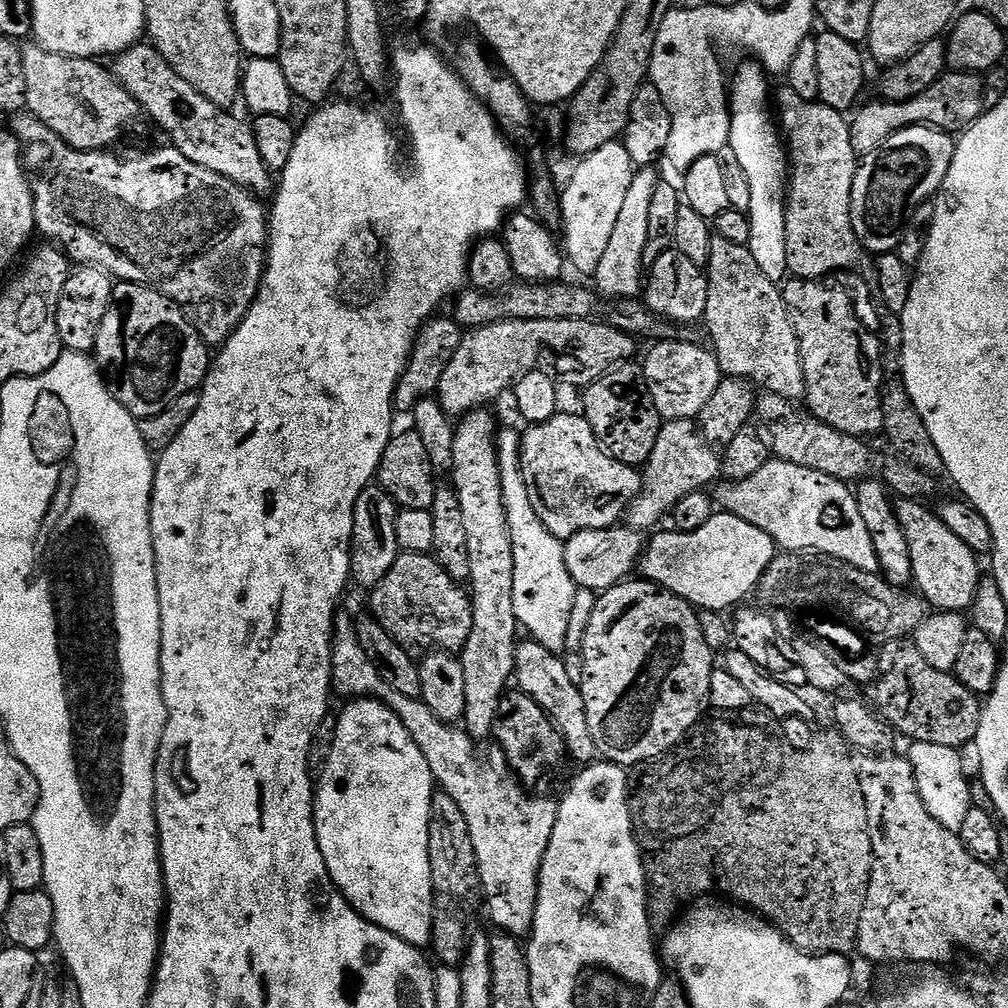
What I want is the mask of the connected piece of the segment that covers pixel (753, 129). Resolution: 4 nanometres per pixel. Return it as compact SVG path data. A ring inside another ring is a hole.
M748 62L736 72L736 77L730 80L730 111L732 125L730 126L729 145L738 157L738 163L746 174L746 182L750 182L750 210L747 212L750 222L750 242L748 249L754 254L754 262L758 262L758 270L780 286L785 283L789 275L788 259L786 258L786 185L790 179L790 161L785 145L782 143L781 133L778 131L777 121L768 113L770 108L770 92L768 96L768 80L763 67L756 62Z

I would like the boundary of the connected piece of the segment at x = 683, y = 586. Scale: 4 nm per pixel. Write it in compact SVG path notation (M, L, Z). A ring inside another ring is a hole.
M723 510L713 514L706 526L698 526L693 532L667 531L657 531L657 536L647 541L639 571L643 579L670 590L697 610L724 614L727 608L735 609L744 602L739 600L757 591L762 574L778 554L770 534Z

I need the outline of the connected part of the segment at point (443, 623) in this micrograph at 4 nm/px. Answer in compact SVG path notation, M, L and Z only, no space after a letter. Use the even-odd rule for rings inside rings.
M401 552L397 556L394 566L390 566L390 574L378 582L378 586L371 589L372 608L371 615L379 620L383 628L396 639L402 647L409 650L424 648L423 650L439 650L442 652L459 653L466 646L466 638L470 638L472 629L472 597L464 592L461 585L446 570L442 570L435 555L423 552Z

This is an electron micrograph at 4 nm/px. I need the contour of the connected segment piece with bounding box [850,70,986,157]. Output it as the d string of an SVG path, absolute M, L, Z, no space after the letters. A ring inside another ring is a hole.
M948 70L938 78L938 82L934 82L934 86L930 86L930 90L918 94L912 100L893 102L876 98L873 104L861 103L850 120L850 138L854 142L854 150L861 157L869 156L874 150L881 148L895 132L913 128L915 124L926 124L930 128L941 128L942 131L953 134L963 133L965 128L969 128L986 111L983 86L984 81L977 73Z

